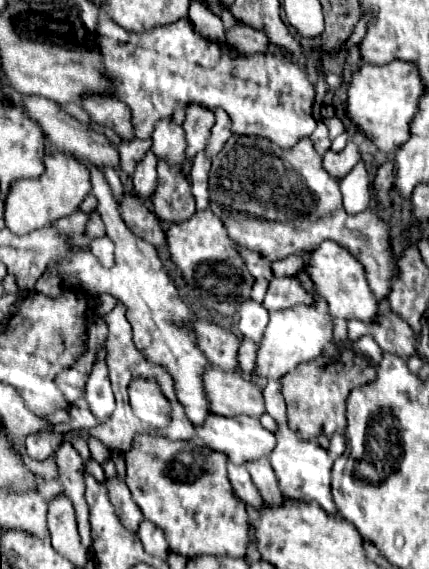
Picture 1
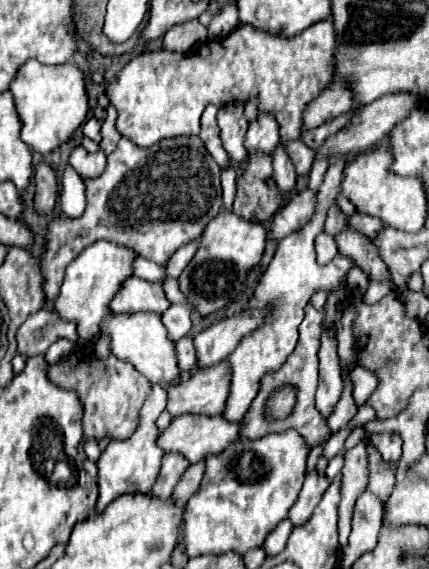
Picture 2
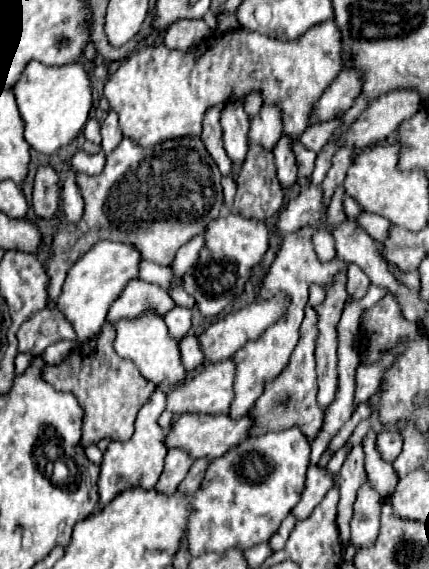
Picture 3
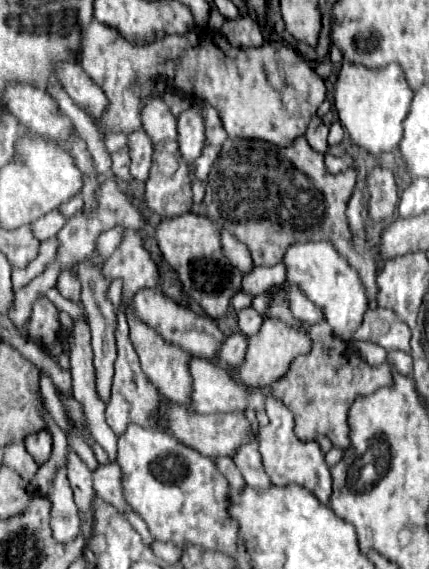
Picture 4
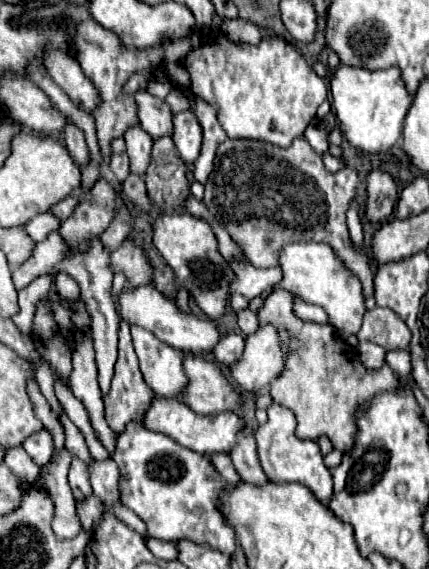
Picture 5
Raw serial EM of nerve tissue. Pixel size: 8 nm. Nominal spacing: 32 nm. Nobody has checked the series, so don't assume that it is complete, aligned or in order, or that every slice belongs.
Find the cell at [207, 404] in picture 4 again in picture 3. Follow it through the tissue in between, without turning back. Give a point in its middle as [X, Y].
[213, 389]

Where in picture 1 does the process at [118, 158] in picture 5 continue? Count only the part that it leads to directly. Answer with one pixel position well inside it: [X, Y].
[129, 155]

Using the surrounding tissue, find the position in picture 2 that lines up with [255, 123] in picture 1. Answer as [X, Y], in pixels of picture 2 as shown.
[173, 123]

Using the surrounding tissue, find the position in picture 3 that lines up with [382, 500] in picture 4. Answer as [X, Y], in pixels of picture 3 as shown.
[46, 500]

